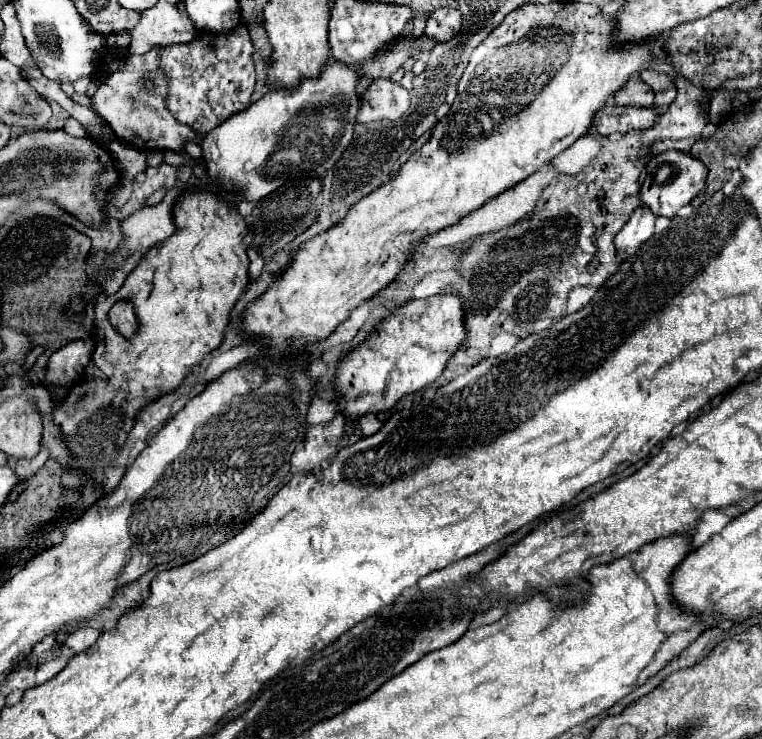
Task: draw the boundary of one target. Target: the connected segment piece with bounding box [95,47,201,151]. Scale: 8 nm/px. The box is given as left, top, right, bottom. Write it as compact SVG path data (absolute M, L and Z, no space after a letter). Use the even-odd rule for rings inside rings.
M159 47L151 49L145 55L129 55L127 61L123 63L121 69L111 73L101 85L99 85L99 99L95 99L95 107L99 109L99 115L105 123L111 125L113 133L121 139L127 141L139 149L171 149L171 151L181 151L187 141L201 143L201 137L193 133L187 125L175 121L175 117L167 111L165 107L165 95L167 95L167 83L163 75L157 71L159 69L159 59L157 59ZM141 75L149 77L153 81L153 89L147 91L149 97L141 99Z

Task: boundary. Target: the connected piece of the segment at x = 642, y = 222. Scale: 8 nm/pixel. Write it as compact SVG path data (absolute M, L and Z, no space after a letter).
M645 205L637 207L627 225L617 233L615 245L619 249L625 249L627 255L633 255L655 233L655 219L657 215L645 209Z

